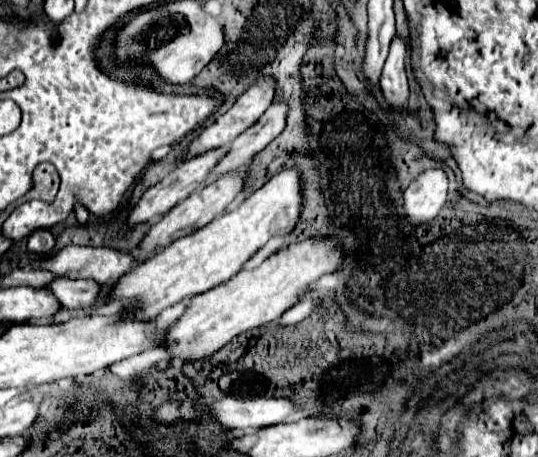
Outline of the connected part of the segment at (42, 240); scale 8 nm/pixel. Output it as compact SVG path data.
M39 229L31 233L27 239L27 247L35 255L49 255L53 251L53 245L55 245L55 237L49 229Z

